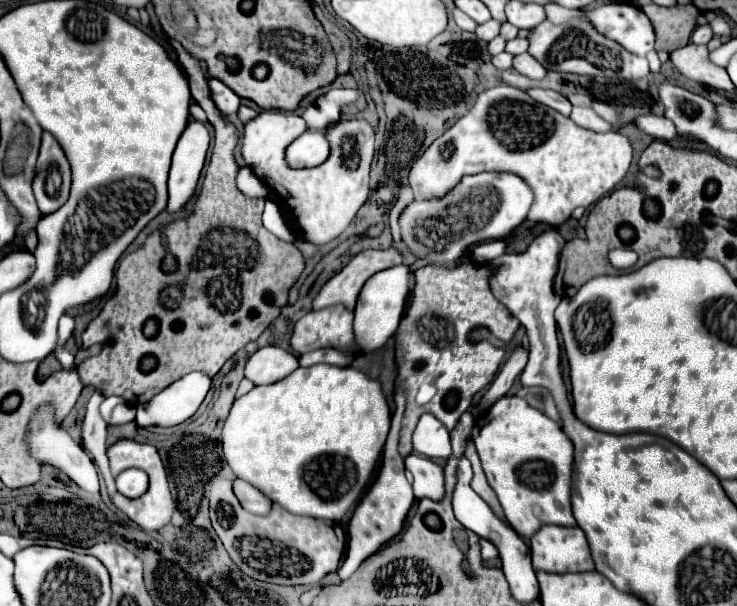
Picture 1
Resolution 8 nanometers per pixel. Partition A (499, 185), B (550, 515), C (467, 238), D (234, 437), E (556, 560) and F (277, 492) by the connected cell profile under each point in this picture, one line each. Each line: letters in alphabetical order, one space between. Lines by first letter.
A C
B
D F
E

